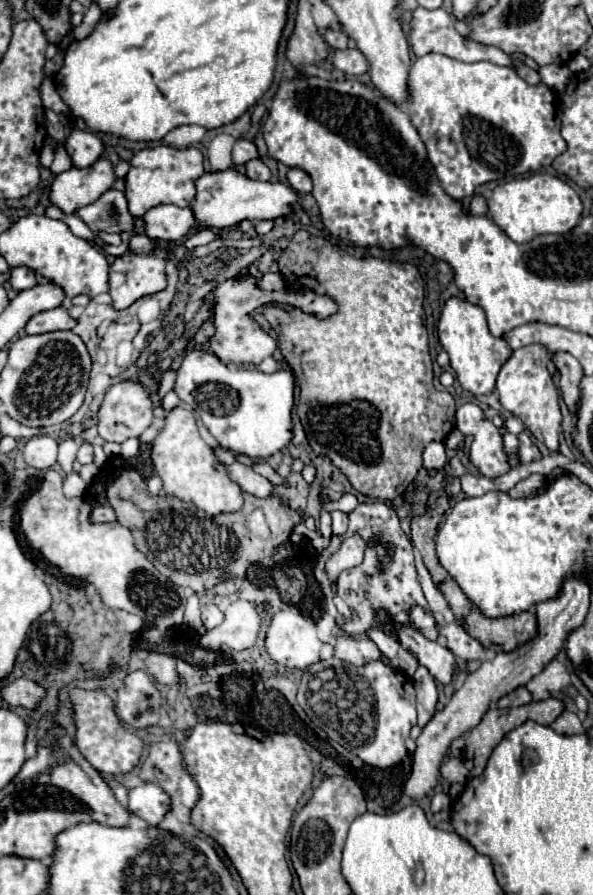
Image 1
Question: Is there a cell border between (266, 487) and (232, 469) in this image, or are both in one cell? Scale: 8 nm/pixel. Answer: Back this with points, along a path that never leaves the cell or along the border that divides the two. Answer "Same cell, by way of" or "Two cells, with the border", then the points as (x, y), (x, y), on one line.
Same cell, by way of (249, 481)

